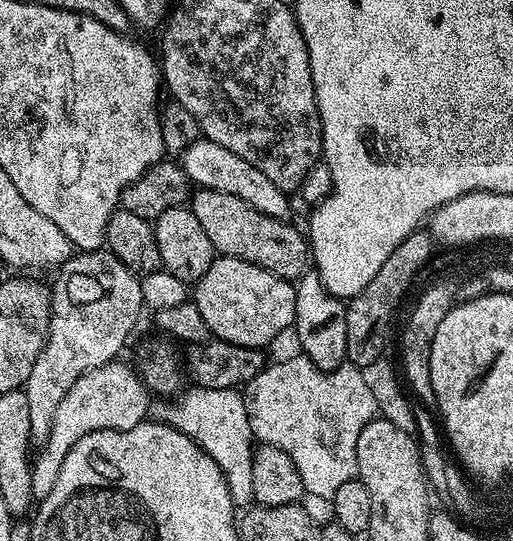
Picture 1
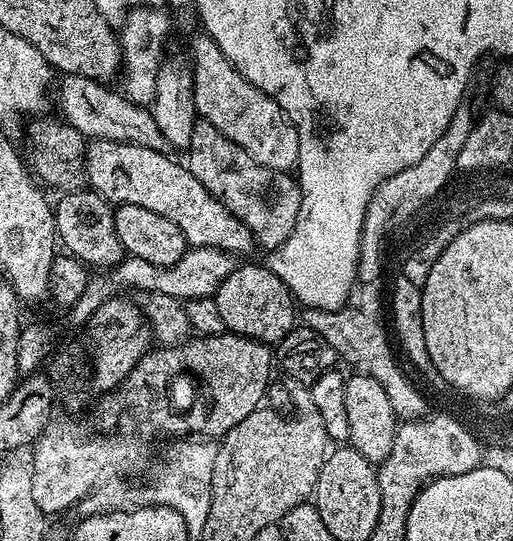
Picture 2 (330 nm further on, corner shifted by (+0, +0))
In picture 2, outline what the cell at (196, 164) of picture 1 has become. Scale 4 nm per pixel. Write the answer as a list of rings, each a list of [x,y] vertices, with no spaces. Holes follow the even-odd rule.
[[[65,75],[60,84],[60,108],[63,119],[92,140],[113,140],[146,146],[150,150],[165,151],[169,147],[162,130],[147,107],[133,103],[127,96],[116,92],[107,83],[85,76]]]

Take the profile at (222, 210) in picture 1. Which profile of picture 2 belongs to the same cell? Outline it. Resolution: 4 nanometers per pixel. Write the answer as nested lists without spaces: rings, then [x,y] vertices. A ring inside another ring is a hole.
[[[92,140],[84,150],[84,174],[91,191],[103,196],[113,205],[129,204],[143,206],[170,218],[178,230],[182,230],[185,245],[193,248],[214,247],[229,252],[233,257],[244,258],[251,248],[257,247],[252,231],[247,228],[183,163],[168,157],[167,151],[150,150],[146,146],[114,142],[113,140]]]

